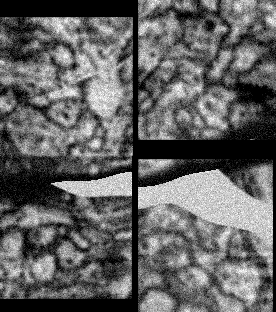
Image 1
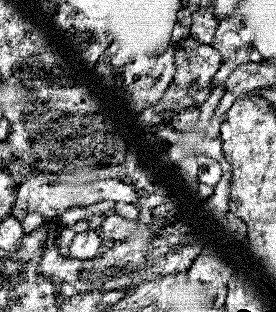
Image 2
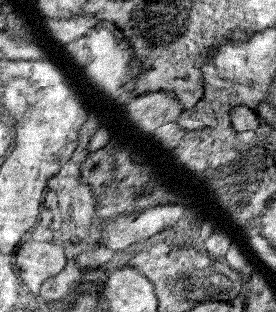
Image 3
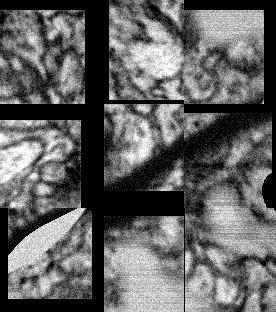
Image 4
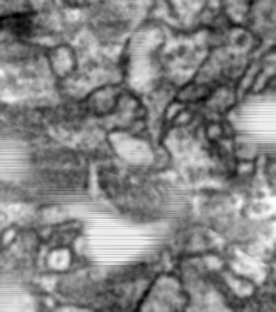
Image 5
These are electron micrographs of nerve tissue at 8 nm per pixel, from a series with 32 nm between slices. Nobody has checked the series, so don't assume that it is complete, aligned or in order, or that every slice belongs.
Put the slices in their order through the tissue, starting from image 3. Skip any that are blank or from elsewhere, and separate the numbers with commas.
3, 4, 1, 5, 2

